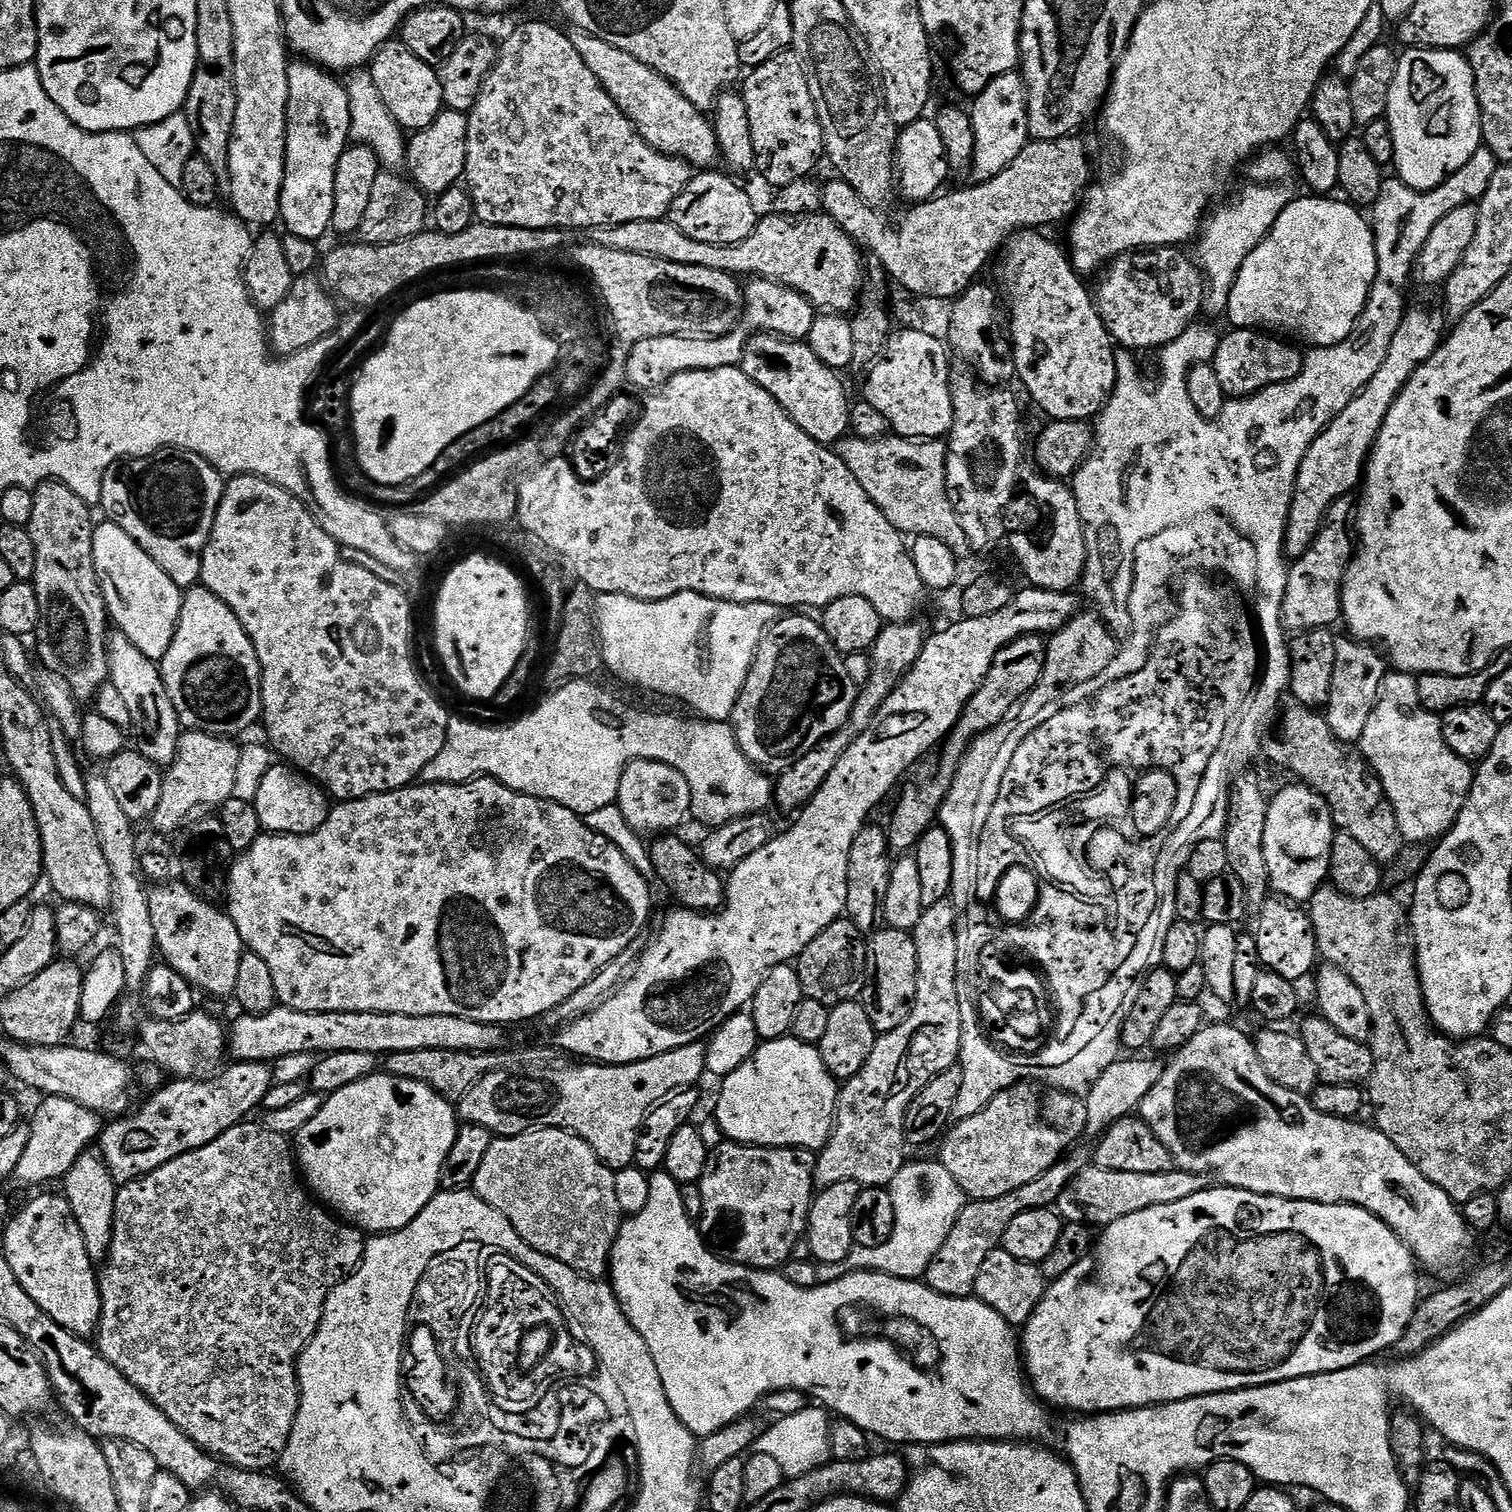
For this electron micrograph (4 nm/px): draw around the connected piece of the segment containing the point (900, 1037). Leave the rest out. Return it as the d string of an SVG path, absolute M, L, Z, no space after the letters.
M947 898L936 904L927 905L922 918L918 918L918 926L912 929L911 934L914 938L914 946L918 950L918 994L912 1003L910 1018L906 1018L906 1022L902 1022L902 1026L898 1026L898 1030L890 1030L877 1035L874 1050L870 1050L870 1058L866 1058L866 1066L862 1066L862 1070L858 1070L858 1074L854 1074L854 1078L843 1081L840 1097L836 1100L836 1123L832 1125L832 1137L828 1139L828 1144L820 1149L816 1157L814 1184L817 1189L834 1186L834 1182L858 1182L865 1188L883 1188L891 1185L894 1174L898 1174L898 1170L902 1170L906 1163L906 1157L904 1157L904 1148L906 1149L904 1123L910 1102L914 1102L914 1098L922 1090L922 1086L926 1086L926 1082L930 1082L930 1078L942 1074L942 1070L957 1067L958 1061L961 1059L962 1015L958 1004L958 934L956 933L956 911L951 899Z

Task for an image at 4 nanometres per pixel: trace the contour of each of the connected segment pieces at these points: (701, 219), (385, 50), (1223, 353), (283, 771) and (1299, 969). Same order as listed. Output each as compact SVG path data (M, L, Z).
M700 170L688 181L688 185L674 198L670 218L682 234L694 238L694 242L710 242L711 244L737 244L756 229L758 211L752 205L748 192L739 188L731 175L723 176L717 170Z
M399 39L387 40L377 50L372 57L370 75L374 86L378 86L378 94L382 94L386 110L390 110L405 133L415 134L426 130L426 126L430 126L430 122L434 122L434 118L445 111L439 71L433 65L422 62L422 58L418 58Z
M1237 328L1219 337L1210 363L1225 397L1252 396L1275 384L1285 384L1304 369L1305 353L1295 343L1264 330Z
M284 762L273 763L270 774L262 778L255 801L261 829L268 834L305 836L326 822L330 811L330 797L315 780L309 780L303 772Z
M1269 898L1259 905L1258 912L1260 917L1256 920L1254 935L1261 965L1267 971L1282 974L1282 978L1293 982L1300 982L1303 976L1311 977L1318 964L1318 953L1316 931L1307 911L1283 898Z

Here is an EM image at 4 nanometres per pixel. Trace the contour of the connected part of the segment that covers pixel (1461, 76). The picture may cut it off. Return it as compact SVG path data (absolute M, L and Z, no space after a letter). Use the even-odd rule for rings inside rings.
M1407 49L1396 62L1386 117L1390 138L1394 138L1392 164L1398 179L1414 190L1429 192L1462 170L1482 147L1484 131L1479 111L1474 70L1463 51Z

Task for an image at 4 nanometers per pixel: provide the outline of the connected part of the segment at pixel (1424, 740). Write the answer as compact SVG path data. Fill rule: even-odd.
M1395 670L1385 674L1380 687L1380 697L1372 711L1372 720L1366 722L1366 730L1362 730L1358 748L1369 769L1382 782L1384 798L1390 802L1398 818L1398 830L1409 845L1424 846L1429 843L1427 840L1436 842L1448 833L1462 806L1468 801L1474 768L1469 761L1458 758L1458 754L1454 754L1450 746L1446 746L1446 738L1442 738L1440 716L1426 710L1422 702L1418 702L1415 675Z

